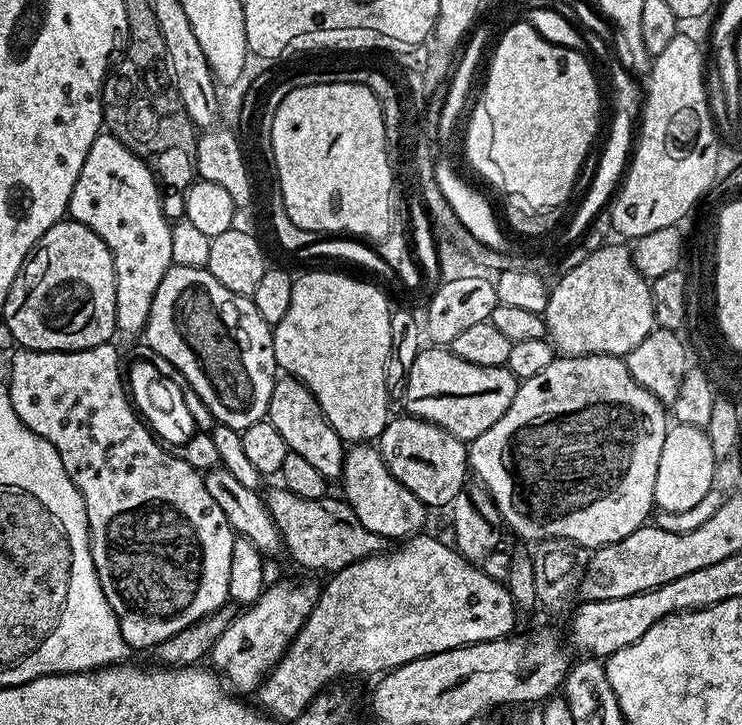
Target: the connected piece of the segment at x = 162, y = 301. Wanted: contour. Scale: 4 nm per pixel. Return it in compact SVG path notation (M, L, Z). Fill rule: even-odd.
M173 264L162 282L158 282L158 290L154 290L154 302L150 302L150 314L142 336L157 352L155 355L165 360L169 369L183 383L189 384L202 402L206 402L217 425L225 424L241 433L246 426L254 426L254 422L268 415L270 394L278 379L273 331L273 325L258 314L258 306L254 306L252 297L226 290L226 286L222 286L222 282L218 282L207 268Z

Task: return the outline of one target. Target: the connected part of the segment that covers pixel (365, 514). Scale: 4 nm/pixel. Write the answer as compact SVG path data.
M356 442L344 453L344 480L343 499L358 514L358 522L366 526L374 534L383 536L385 541L400 542L405 538L417 535L424 524L424 519L430 515L429 509L406 486L402 486L390 474L386 462L380 457L379 447L368 442Z

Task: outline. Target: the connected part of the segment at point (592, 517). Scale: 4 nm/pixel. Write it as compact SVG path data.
M560 354L550 362L550 366L546 366L546 370L541 370L539 374L534 374L534 378L523 381L517 387L514 402L510 402L506 414L502 414L502 418L498 418L498 422L494 422L494 426L490 426L486 434L478 434L478 438L468 444L468 467L471 475L483 484L492 496L503 523L509 529L512 527L522 539L532 540L531 542L568 539L579 545L581 549L595 550L626 538L626 534L634 534L634 530L645 527L647 520L644 519L648 515L649 517L653 515L656 503L654 482L658 478L658 458L662 458L662 442L666 442L669 427L670 416L665 405L661 404L658 398L654 398L650 390L634 382L627 363L621 357Z

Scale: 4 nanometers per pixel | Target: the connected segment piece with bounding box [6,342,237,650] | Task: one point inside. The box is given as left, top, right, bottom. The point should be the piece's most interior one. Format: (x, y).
(162, 549)

